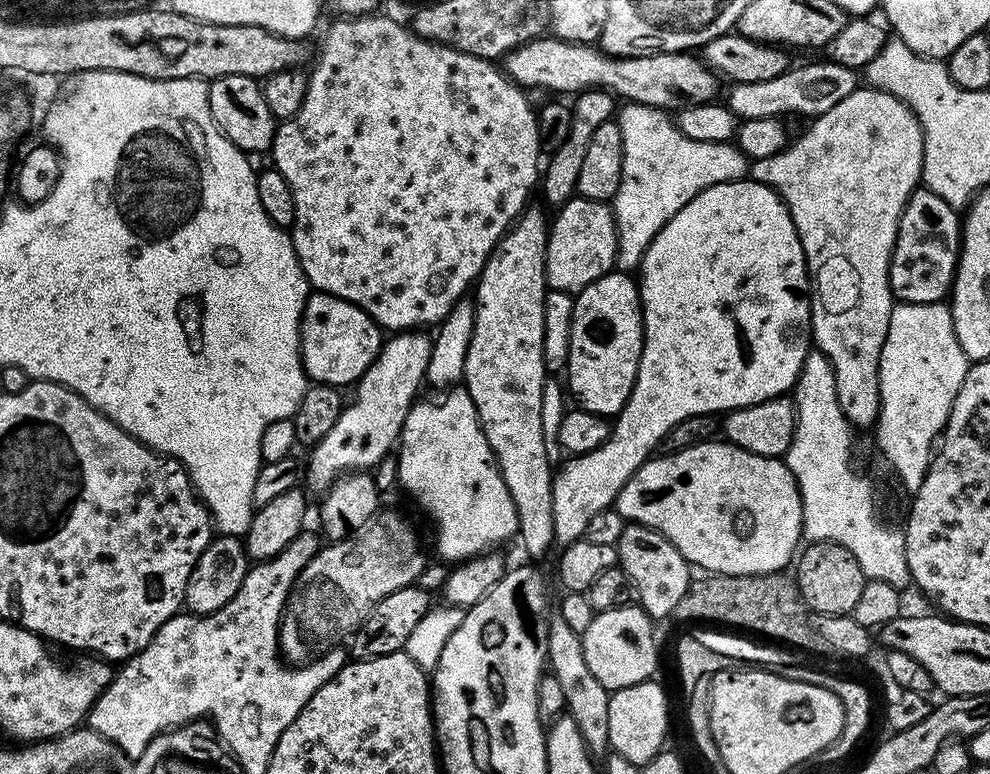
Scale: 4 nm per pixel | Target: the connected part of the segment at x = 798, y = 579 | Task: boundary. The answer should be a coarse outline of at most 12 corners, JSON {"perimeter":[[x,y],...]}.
{"perimeter":[[812,542],[794,583],[813,613],[858,606],[866,583],[846,546]]}

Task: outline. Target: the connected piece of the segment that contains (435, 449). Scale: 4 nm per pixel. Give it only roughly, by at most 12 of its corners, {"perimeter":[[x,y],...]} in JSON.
{"perimeter":[[467,388],[417,399],[399,487],[441,561],[519,533]]}

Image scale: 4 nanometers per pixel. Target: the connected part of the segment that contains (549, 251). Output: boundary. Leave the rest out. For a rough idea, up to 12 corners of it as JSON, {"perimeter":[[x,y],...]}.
{"perimeter":[[579,194],[550,220],[544,283],[579,294],[616,268],[616,214]]}

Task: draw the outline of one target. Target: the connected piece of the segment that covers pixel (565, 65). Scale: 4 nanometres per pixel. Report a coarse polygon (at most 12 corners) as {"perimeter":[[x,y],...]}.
{"perimeter":[[548,34],[502,60],[508,79],[679,110],[721,81],[688,52],[609,56]]}

